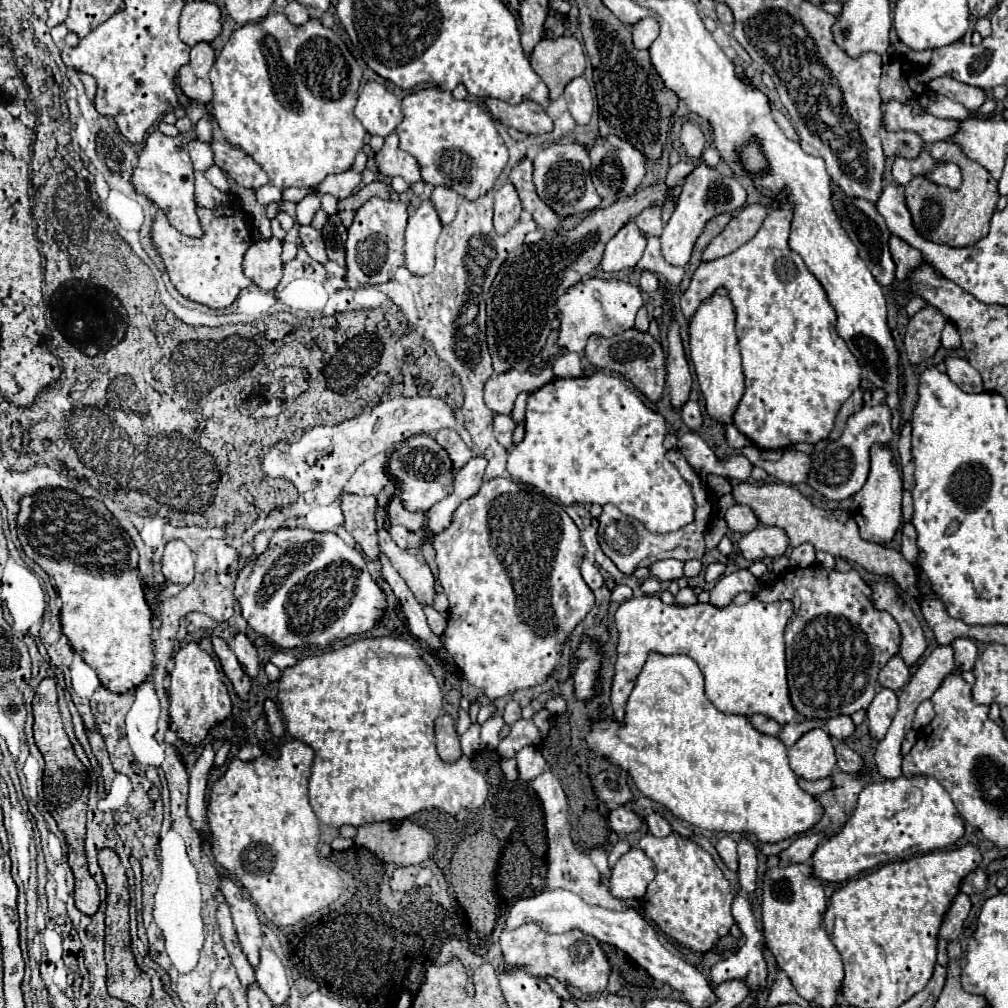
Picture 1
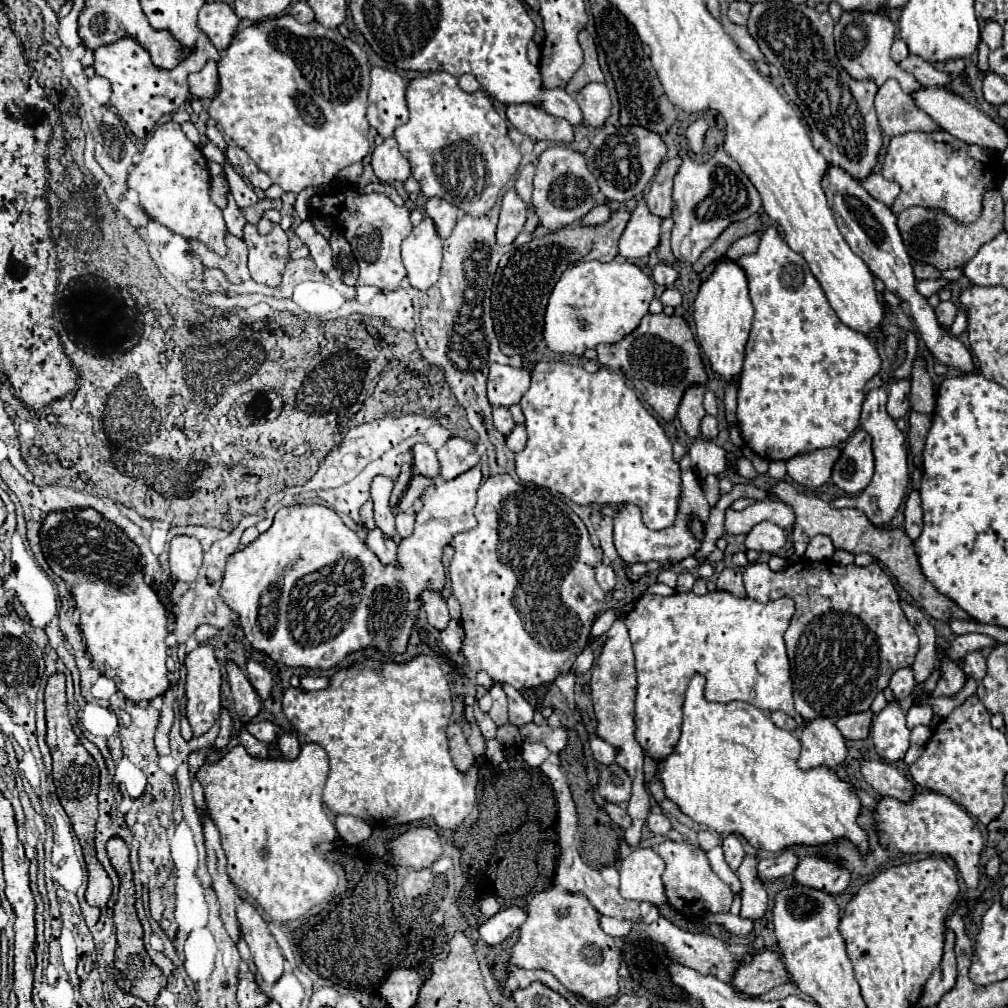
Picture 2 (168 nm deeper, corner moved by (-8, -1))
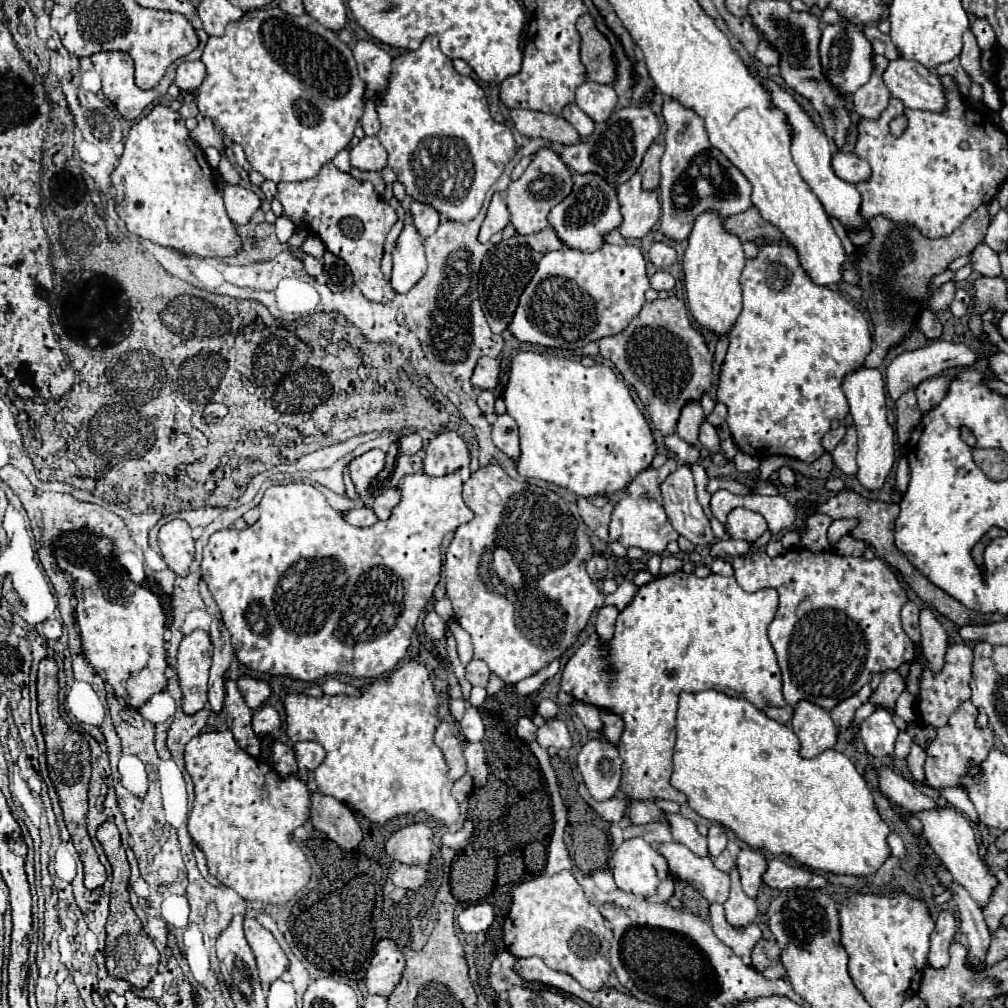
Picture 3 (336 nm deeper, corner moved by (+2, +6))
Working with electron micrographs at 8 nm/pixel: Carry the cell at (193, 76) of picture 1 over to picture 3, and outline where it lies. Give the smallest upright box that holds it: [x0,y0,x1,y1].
[174,60,206,92]

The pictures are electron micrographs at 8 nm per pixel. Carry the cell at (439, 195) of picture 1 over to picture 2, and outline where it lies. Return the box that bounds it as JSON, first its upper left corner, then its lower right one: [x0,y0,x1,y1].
[426,199,458,239]

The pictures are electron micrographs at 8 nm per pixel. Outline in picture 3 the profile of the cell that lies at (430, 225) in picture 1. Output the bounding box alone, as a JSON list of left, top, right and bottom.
[390,222,426,292]

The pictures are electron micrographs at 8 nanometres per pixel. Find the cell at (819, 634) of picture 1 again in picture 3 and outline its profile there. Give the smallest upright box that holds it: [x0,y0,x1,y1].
[732,548,914,710]

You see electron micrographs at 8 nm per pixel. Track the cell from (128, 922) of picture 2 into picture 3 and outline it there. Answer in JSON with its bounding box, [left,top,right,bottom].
[96,822,160,988]

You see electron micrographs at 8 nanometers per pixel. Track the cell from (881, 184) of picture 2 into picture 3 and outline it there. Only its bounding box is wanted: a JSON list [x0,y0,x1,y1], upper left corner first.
[832,150,872,184]

